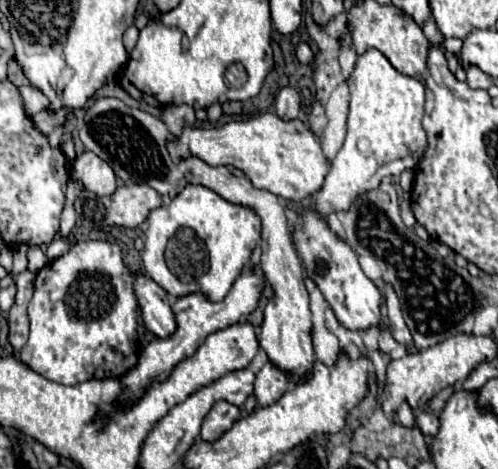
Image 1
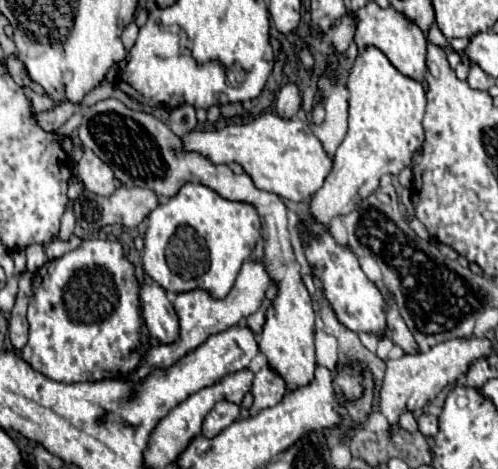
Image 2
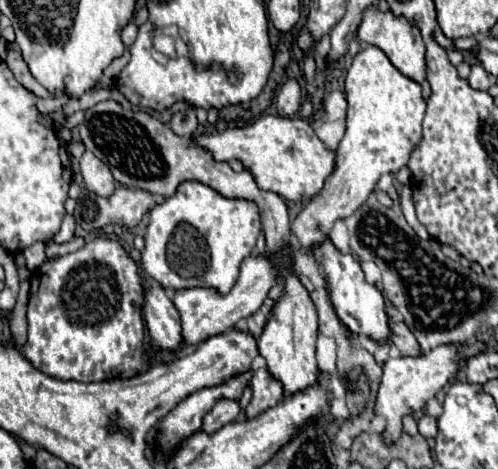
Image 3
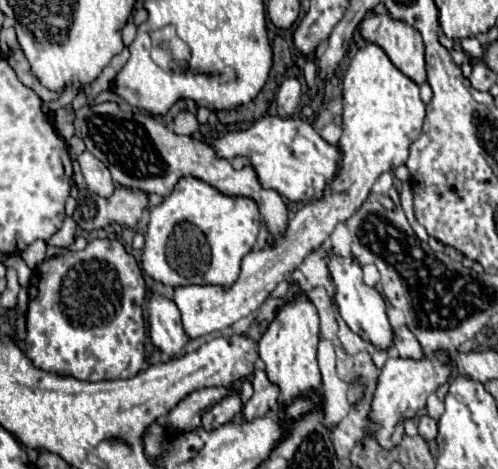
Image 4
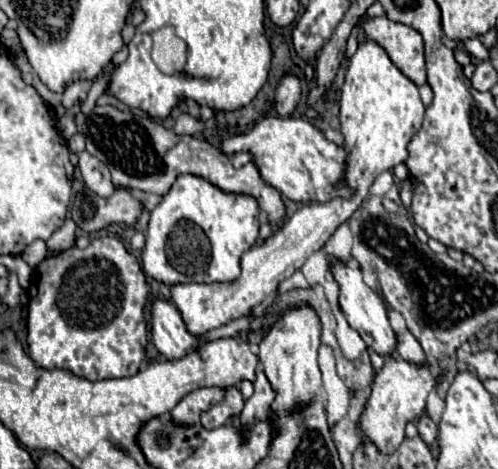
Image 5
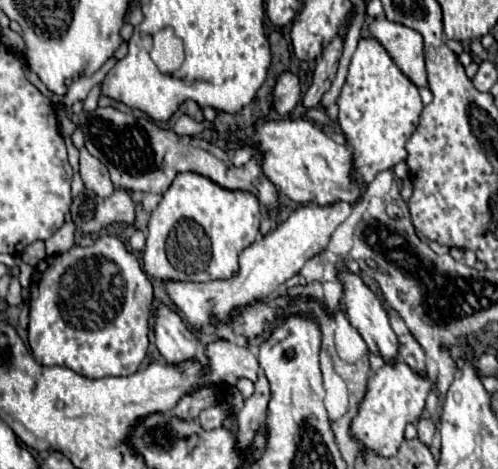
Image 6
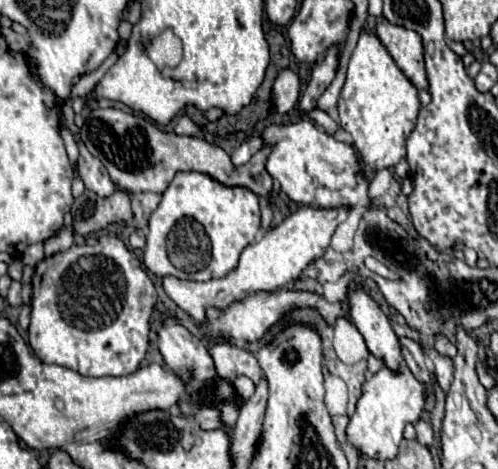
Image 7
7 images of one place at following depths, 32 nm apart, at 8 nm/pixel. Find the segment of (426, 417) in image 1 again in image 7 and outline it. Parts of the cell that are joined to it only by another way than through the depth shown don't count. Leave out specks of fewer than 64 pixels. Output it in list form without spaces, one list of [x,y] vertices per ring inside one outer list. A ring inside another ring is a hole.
[[[418,420],[418,422],[414,424],[414,428],[416,428],[416,438],[418,438],[418,442],[424,444],[424,446],[430,446],[432,440],[434,440],[432,424],[426,422],[426,420]]]

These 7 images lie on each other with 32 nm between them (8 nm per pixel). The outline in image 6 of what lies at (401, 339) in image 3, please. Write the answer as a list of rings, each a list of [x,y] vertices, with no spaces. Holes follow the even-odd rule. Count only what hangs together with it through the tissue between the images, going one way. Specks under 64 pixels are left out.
[[[402,334],[402,336],[398,336],[398,342],[400,342],[400,358],[410,368],[414,368],[416,372],[424,372],[426,356],[424,356],[422,346],[414,340],[414,336],[412,334]]]

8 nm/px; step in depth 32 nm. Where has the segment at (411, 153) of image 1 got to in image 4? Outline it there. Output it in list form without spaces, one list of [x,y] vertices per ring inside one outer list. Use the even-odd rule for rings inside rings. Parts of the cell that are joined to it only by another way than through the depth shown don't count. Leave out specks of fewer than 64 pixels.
[[[366,44],[364,48],[360,48],[350,66],[348,72],[344,76],[344,112],[342,112],[342,120],[344,120],[344,134],[340,140],[340,168],[336,172],[336,176],[328,182],[324,196],[316,198],[308,204],[304,204],[296,216],[288,222],[286,232],[274,240],[272,244],[268,244],[264,250],[260,252],[250,252],[248,256],[244,256],[242,260],[242,272],[240,278],[234,282],[234,286],[230,290],[222,290],[220,286],[182,286],[182,288],[174,288],[174,304],[178,306],[180,314],[182,314],[182,324],[184,324],[184,332],[190,340],[202,338],[206,334],[224,330],[228,326],[232,326],[234,322],[238,322],[244,316],[254,314],[264,300],[270,296],[270,292],[276,288],[278,282],[288,280],[294,272],[294,268],[302,262],[304,256],[308,256],[310,252],[318,250],[322,246],[322,242],[330,236],[330,232],[334,230],[334,226],[338,222],[344,222],[346,218],[350,218],[368,198],[374,182],[378,180],[380,174],[384,172],[394,172],[398,166],[404,166],[408,160],[408,152],[412,146],[412,140],[416,140],[416,136],[420,136],[420,128],[422,128],[422,120],[424,120],[424,112],[426,112],[426,104],[420,98],[420,86],[410,80],[408,76],[404,76],[386,56],[386,52],[382,48],[378,48],[376,44]]]

